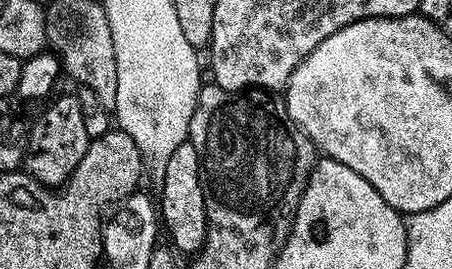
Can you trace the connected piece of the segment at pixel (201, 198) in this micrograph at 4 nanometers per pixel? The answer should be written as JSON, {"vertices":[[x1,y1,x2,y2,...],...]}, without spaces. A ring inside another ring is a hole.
{"vertices":[[190,142,177,146,177,150,173,150,173,155,165,166,165,178,161,191,163,193,157,196,157,208,161,213,161,224,166,235,167,232,171,235,170,243,180,253,181,251,198,253,207,241,207,207,199,155]]}

